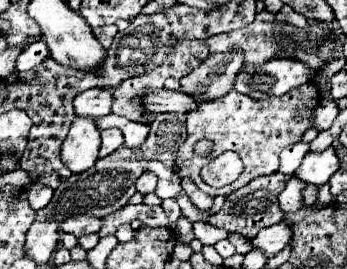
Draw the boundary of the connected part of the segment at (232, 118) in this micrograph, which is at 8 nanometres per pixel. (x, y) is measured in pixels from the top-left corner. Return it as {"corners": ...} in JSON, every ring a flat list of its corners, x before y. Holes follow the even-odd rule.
{"corners":[[307,81,301,87,291,89,289,93,285,93,285,107,277,101,277,99,251,99,243,93,237,91,229,91,227,95,213,99,213,101,201,101,199,107,195,111,191,111,187,115,187,141,179,147,177,151,177,171,181,177,189,177,195,181,195,185,203,191,209,193,211,197,215,195,229,195,231,191,247,185,251,179,259,177,259,175,271,175,279,169,279,153,293,143,299,143,303,133,311,127,311,119,313,119,313,109,317,107,317,103,321,101,319,89,315,87,313,81],[199,139,209,139,215,143,215,149,211,155,207,157,199,157,193,151,193,145],[225,151,235,151,239,153,245,169,241,173,241,177,223,187,223,189,213,189,207,183,201,181,199,171,203,165,207,165,209,161,213,161,213,157,225,153]]}

